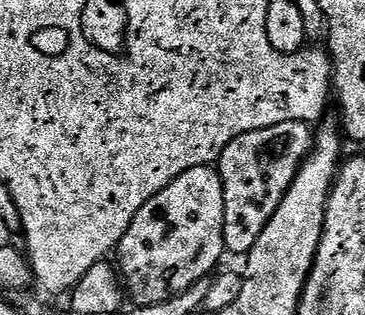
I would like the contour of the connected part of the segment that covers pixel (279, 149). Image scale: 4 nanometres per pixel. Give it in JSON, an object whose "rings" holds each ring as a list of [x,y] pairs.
{"rings":[[[281,121],[281,125],[241,133],[241,137],[233,137],[233,141],[225,145],[219,155],[217,170],[225,201],[223,246],[230,254],[232,251],[241,257],[251,255],[257,237],[265,233],[265,225],[269,225],[277,205],[281,205],[289,185],[295,180],[299,166],[307,159],[312,142],[312,124]]]}

